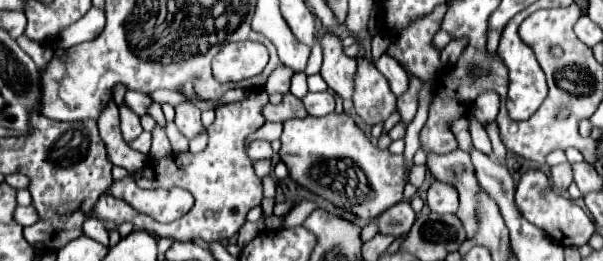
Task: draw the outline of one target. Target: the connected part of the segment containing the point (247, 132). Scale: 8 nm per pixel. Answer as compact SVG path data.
M263 89L250 91L247 98L227 104L217 110L215 122L207 128L209 144L203 152L190 154L190 152L167 156L159 162L149 160L149 164L135 172L135 180L141 188L183 188L189 190L195 198L195 206L179 220L171 224L159 224L153 222L143 212L131 208L125 200L113 198L109 194L103 194L95 206L95 212L103 220L111 220L115 224L133 222L137 230L147 230L157 236L167 236L181 242L191 242L193 238L203 238L205 242L213 240L229 240L233 234L239 232L239 228L245 224L245 216L251 208L259 206L263 200L263 188L261 180L257 178L251 160L245 154L245 138L257 132L263 126L262 108L269 103L269 96Z

